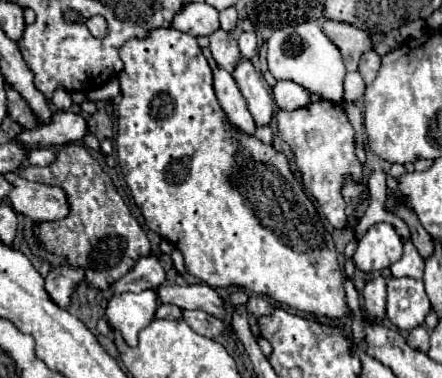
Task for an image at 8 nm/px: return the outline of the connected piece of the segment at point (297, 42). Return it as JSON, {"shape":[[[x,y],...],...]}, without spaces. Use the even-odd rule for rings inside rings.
{"shape":[[[305,22],[275,30],[267,40],[267,62],[269,72],[275,80],[293,80],[305,86],[305,90],[323,96],[323,100],[331,100],[337,104],[343,100],[345,66],[341,60],[341,52],[337,50],[337,46],[333,46],[333,42],[329,42],[317,22]]]}

